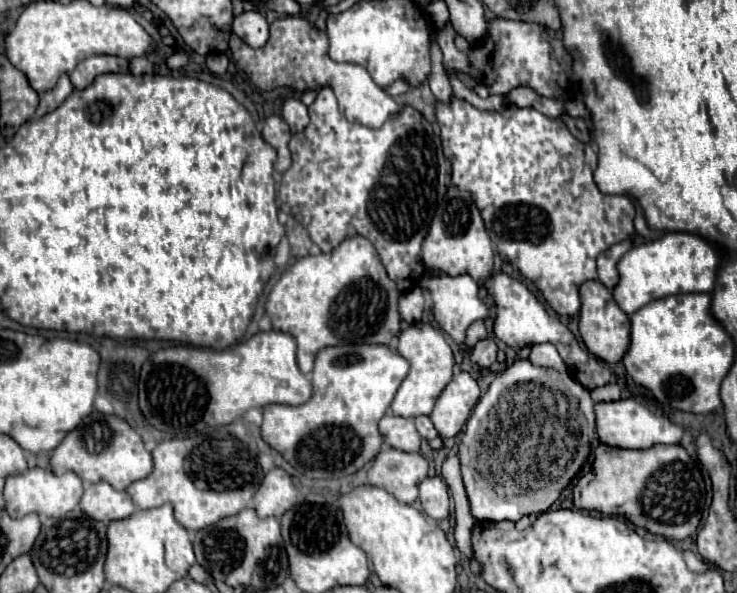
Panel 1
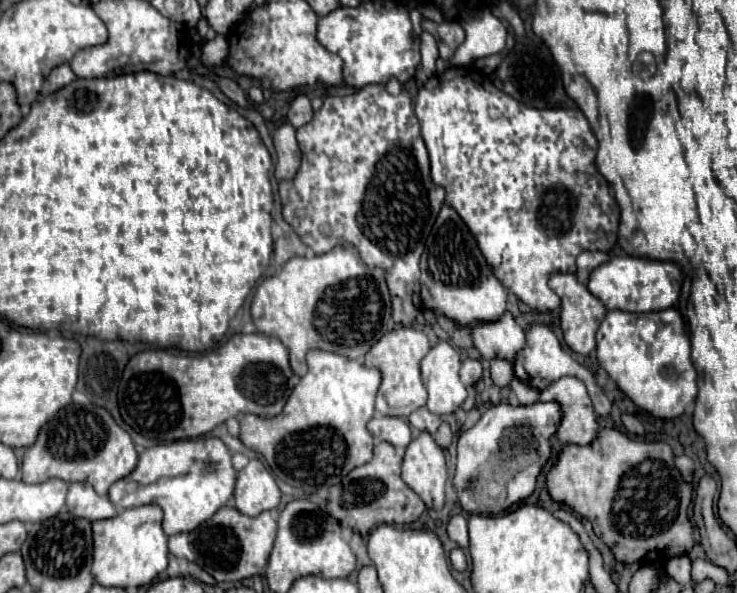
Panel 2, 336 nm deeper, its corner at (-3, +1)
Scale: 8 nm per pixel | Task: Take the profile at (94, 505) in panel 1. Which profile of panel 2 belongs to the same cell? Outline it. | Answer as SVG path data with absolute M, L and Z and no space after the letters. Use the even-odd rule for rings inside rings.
M76 482L76 484L68 486L66 508L76 518L86 518L90 522L112 518L118 514L116 506L108 498L96 496L94 488L90 484L84 484L84 482Z

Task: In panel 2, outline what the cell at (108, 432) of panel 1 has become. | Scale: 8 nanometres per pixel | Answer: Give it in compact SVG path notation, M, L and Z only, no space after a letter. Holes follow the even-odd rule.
M68 404L46 426L40 428L36 442L26 448L22 458L22 480L38 484L40 480L60 478L64 482L90 482L100 496L108 494L108 488L128 476L138 462L132 438L124 432L108 410L100 406Z

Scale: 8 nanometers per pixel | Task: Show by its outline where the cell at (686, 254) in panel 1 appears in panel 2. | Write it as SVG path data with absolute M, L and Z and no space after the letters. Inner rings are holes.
M616 256L600 268L592 270L586 288L606 306L606 310L656 312L676 306L682 280L684 276L680 276L680 268L676 268L676 264L634 256Z

